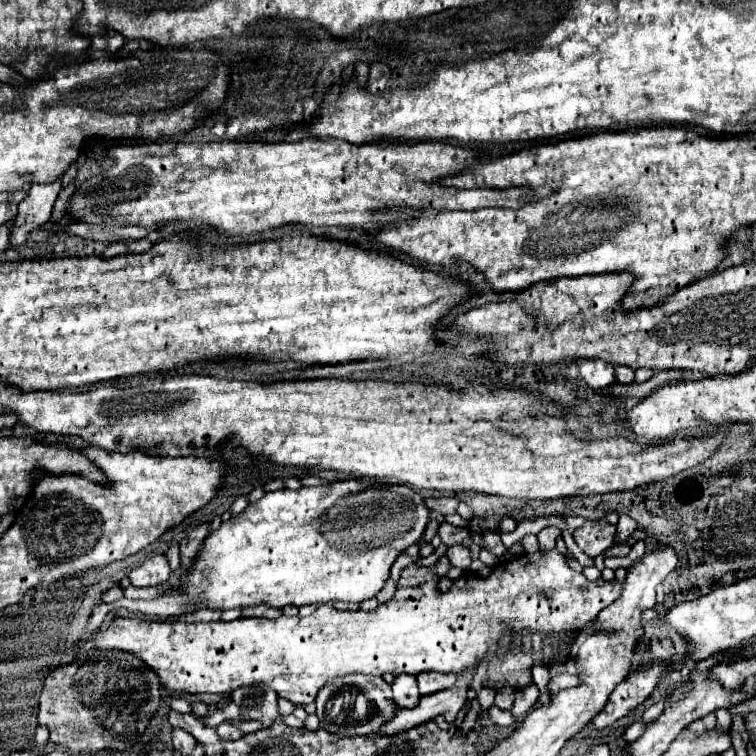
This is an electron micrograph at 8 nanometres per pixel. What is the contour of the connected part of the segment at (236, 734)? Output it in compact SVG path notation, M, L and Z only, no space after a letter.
M223 721L221 725L217 725L217 733L223 739L239 739L239 737L243 737L243 731L237 725L233 725L231 721Z

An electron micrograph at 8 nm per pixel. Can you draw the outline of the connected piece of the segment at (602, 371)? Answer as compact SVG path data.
M579 361L579 375L591 389L605 389L615 383L615 371L605 361Z

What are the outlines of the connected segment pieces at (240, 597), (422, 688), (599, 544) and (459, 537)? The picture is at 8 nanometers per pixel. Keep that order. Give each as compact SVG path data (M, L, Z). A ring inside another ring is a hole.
M353 479L325 487L303 487L299 491L267 491L257 503L251 503L243 513L223 521L217 531L205 537L193 565L179 577L175 595L191 597L195 611L227 611L255 605L283 609L287 605L301 607L331 601L361 603L383 589L393 561L421 539L427 521L429 509L423 497L399 483Z
M425 671L417 675L417 683L419 683L419 693L421 695L429 695L441 689L449 689L449 685L453 685L455 675L453 673L435 673L435 671Z
M605 519L585 521L583 527L575 529L573 537L585 555L597 557L599 553L603 553L607 547L615 543L615 527Z
M441 523L441 527L439 527L439 537L441 537L441 541L445 543L445 545L457 545L457 543L461 543L461 545L469 545L471 549L473 549L473 559L477 559L477 547L475 547L475 543L471 541L471 535L469 535L469 531L465 529L465 527L455 527L455 525L449 525L449 523Z

